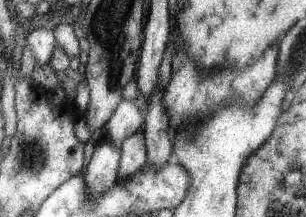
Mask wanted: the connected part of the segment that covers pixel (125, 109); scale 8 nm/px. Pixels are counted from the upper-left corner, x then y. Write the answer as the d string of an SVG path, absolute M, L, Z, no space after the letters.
M124 100L106 124L108 140L120 147L125 139L140 131L142 123L145 122L146 112L147 110L142 110L136 100Z

